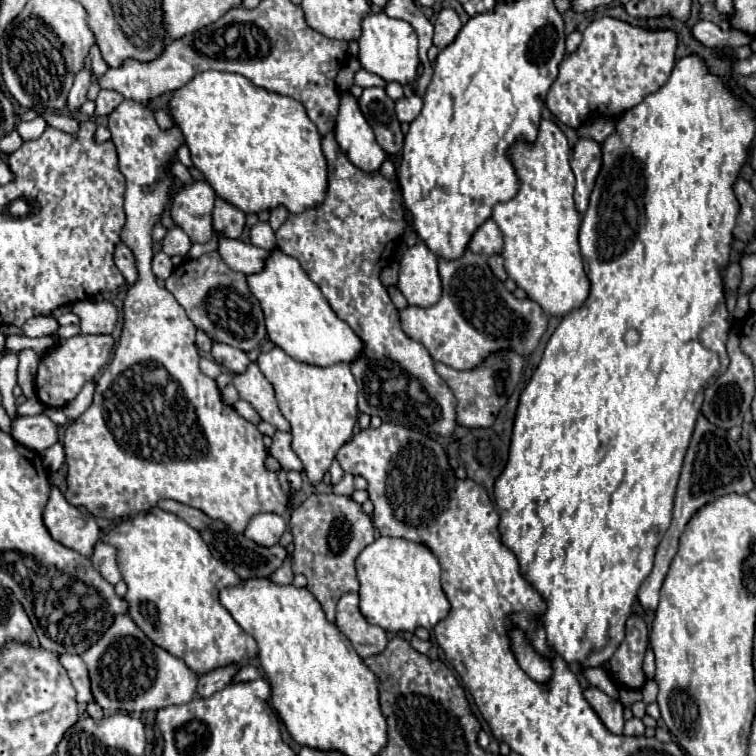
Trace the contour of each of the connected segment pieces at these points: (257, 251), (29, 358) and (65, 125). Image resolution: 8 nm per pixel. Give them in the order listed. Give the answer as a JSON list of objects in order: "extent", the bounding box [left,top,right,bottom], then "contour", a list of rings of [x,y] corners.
[{"extent":[219,237,271,275],"contour":[[[219,237],[219,255],[233,271],[241,271],[245,275],[255,275],[255,273],[263,271],[265,261],[269,259],[271,253],[267,249],[261,249],[255,245],[247,245],[239,239]]]},{"extent":[19,349,39,399],"contour":[[[23,349],[19,353],[19,385],[27,399],[35,397],[35,371],[39,365],[39,355],[33,349]]]},{"extent":[42,113,80,133],"contour":[[[44,113],[42,117],[47,121],[48,125],[66,133],[75,133],[79,129],[80,122],[69,115]]]}]

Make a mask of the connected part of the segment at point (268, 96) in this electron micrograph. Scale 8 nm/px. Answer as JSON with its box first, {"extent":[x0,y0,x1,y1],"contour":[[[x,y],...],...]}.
{"extent":[167,69,327,215],"contour":[[[211,69],[195,75],[193,81],[177,89],[167,111],[183,131],[193,165],[205,175],[221,199],[239,207],[243,213],[287,207],[289,213],[297,215],[323,201],[327,193],[327,159],[323,159],[321,135],[299,101],[253,87],[243,75]]]}

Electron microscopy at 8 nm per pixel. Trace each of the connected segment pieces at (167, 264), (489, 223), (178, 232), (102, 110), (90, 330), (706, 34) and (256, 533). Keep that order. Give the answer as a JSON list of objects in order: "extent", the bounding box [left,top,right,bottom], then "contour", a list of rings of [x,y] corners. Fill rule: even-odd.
[{"extent":[153,251,173,281],"contour":[[[163,251],[155,253],[155,257],[153,257],[153,273],[157,275],[157,279],[165,281],[165,279],[171,275],[171,271],[173,271],[171,259],[169,259]]]},{"extent":[469,219,503,255],"contour":[[[487,219],[471,237],[469,249],[481,255],[495,255],[503,249],[503,237],[493,219]]]},{"extent":[161,227,191,257],"contour":[[[171,227],[167,231],[167,235],[165,235],[165,239],[163,239],[163,245],[161,245],[161,249],[169,257],[173,257],[173,255],[185,257],[187,251],[189,251],[189,247],[191,247],[191,241],[189,241],[189,237],[185,235],[185,231],[181,227]]]},{"extent":[95,91,125,115],"contour":[[[103,91],[99,93],[99,97],[95,99],[97,103],[97,109],[95,109],[95,115],[109,115],[125,97],[119,95],[117,91]]]},{"extent":[73,301,117,335],"contour":[[[79,301],[73,303],[73,311],[81,317],[83,335],[105,335],[115,329],[117,309],[109,301]]]},{"extent":[693,21,751,47],"contour":[[[699,21],[693,27],[693,35],[695,35],[695,39],[699,39],[701,43],[705,43],[709,47],[741,47],[741,45],[751,43],[751,37],[747,33],[743,33],[739,29],[721,31],[711,21]]]},{"extent":[245,513,287,547],"contour":[[[259,513],[247,525],[245,535],[247,535],[247,539],[259,543],[261,547],[273,547],[279,543],[285,529],[287,529],[287,525],[285,525],[283,517],[279,517],[275,513]]]}]

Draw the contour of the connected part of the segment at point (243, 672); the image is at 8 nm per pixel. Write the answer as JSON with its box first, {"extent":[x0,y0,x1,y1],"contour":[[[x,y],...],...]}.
{"extent":[231,665,259,683],"contour":[[[243,665],[243,667],[235,673],[235,677],[231,679],[231,683],[237,683],[237,681],[241,681],[241,679],[257,679],[257,677],[259,677],[257,667],[253,667],[253,665]]]}

